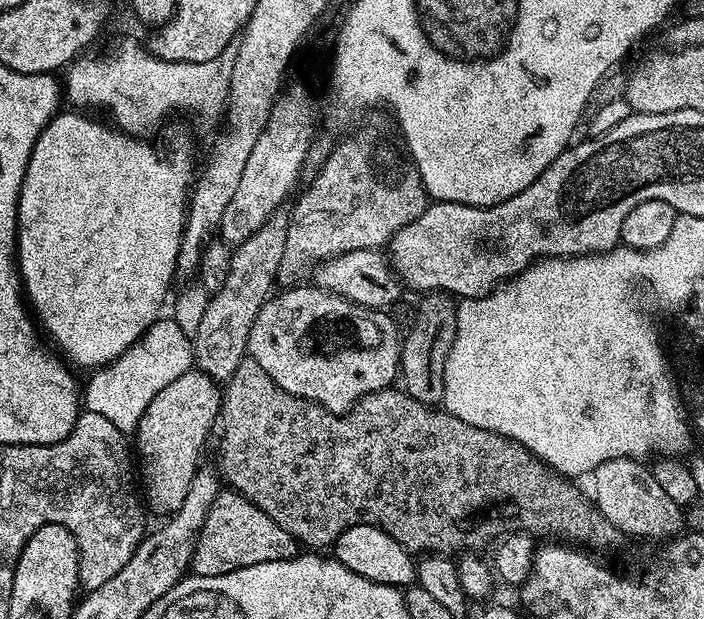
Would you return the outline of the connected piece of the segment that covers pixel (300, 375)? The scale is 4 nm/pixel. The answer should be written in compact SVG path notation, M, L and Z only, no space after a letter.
M304 286L285 287L280 290L284 292L277 291L260 307L254 326L250 326L247 350L250 359L258 362L258 366L262 366L262 370L266 370L266 374L286 390L286 394L306 398L321 404L326 410L341 414L351 412L364 396L393 387L400 374L402 332L396 329L395 322L388 317L389 313L356 304L315 286L300 287Z

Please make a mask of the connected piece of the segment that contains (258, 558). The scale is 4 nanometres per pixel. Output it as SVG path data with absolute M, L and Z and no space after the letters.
M224 490L217 496L206 514L206 522L202 526L200 537L196 539L196 549L192 555L190 568L198 576L221 576L234 570L242 570L246 566L258 566L262 562L291 560L297 552L298 541L290 534L286 534L286 530L282 530L282 526L278 526L278 522L274 522L270 514L266 514L257 504L251 504L241 492Z

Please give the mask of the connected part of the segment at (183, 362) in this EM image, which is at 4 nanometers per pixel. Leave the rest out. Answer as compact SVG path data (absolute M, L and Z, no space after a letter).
M157 319L119 358L91 375L93 377L82 394L83 407L109 419L126 434L135 433L142 414L156 394L193 369L194 363L191 337L178 326L176 320Z

